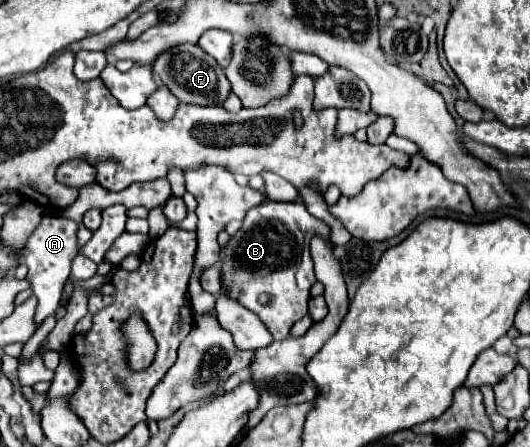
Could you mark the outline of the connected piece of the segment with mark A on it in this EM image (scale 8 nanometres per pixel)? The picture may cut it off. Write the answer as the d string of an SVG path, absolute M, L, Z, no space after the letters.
M43 215L41 223L37 225L37 229L29 235L29 239L25 243L23 261L29 267L27 281L31 285L33 295L39 299L37 313L35 313L37 323L41 323L47 315L55 313L55 309L57 309L63 285L71 275L71 263L73 263L75 255L79 253L77 229L79 229L79 223L73 219L65 219L59 215Z

